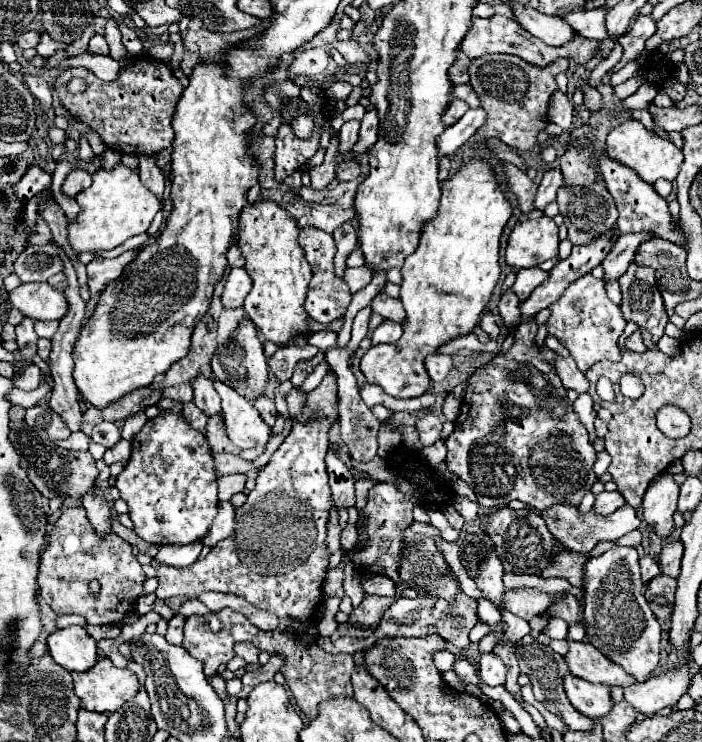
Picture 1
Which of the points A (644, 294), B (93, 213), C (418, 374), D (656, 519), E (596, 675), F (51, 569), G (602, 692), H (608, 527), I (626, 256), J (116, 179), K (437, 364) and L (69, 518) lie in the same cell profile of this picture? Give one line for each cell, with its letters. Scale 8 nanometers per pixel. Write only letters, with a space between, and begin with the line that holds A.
A
B J
C
D
E
F L
G
H
I
K

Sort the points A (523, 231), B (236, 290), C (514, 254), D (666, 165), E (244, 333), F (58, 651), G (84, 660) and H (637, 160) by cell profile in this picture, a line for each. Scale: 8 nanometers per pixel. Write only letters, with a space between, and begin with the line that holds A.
A C
B
D H
E
F G

